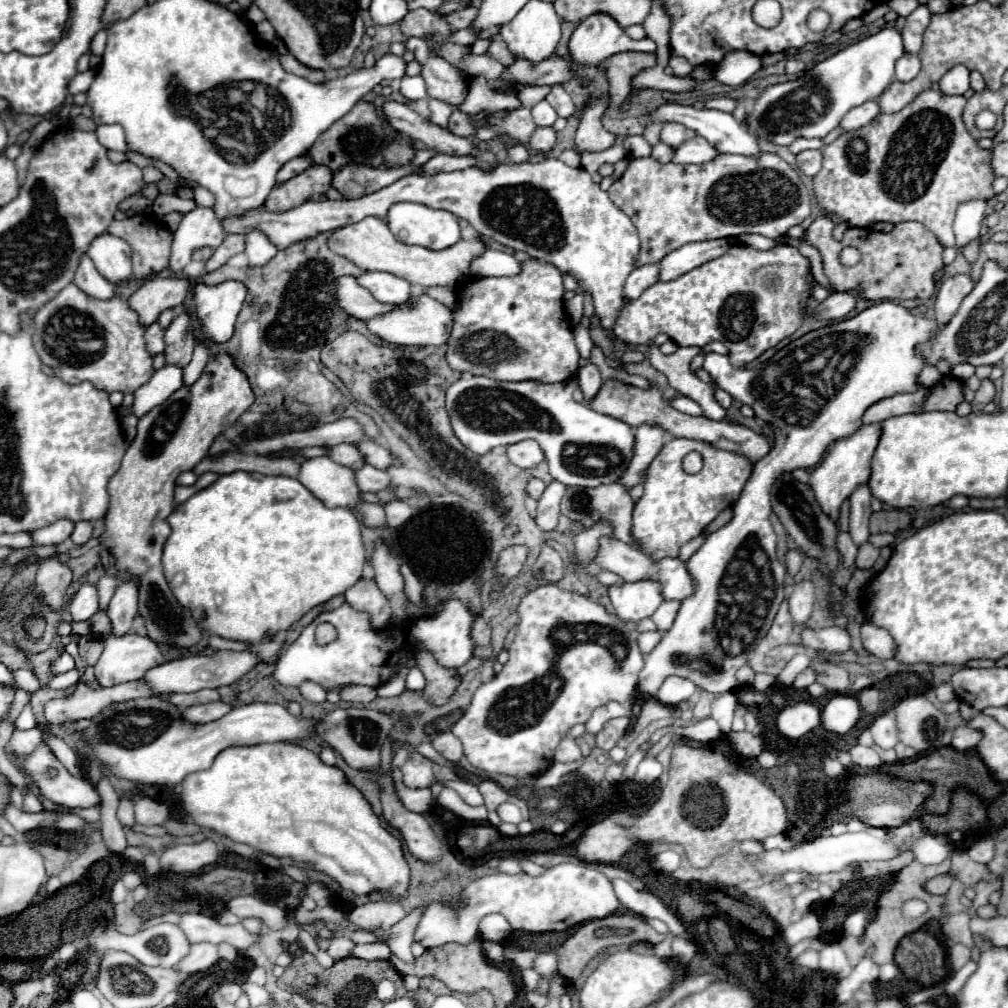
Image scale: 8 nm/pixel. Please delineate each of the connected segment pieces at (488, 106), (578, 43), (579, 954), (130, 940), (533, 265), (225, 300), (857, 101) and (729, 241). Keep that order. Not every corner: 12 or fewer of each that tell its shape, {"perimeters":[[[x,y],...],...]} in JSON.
{"perimeters":[[[482,76],[458,106],[464,114],[520,108],[516,96],[494,92]],[[610,14],[584,18],[570,56],[596,66],[626,50],[656,52],[650,38],[632,40]],[[632,914],[584,922],[560,948],[558,970],[576,980],[602,950],[650,934]],[[176,924],[124,936],[98,950],[124,950],[152,968],[176,970],[190,942]],[[562,274],[456,288],[446,360],[494,380],[566,382],[578,348]],[[242,282],[196,284],[208,340],[226,342],[246,298]],[[884,28],[764,88],[744,124],[774,144],[824,138],[878,98],[904,54]],[[734,238],[686,244],[660,262],[662,282],[720,258]]]}

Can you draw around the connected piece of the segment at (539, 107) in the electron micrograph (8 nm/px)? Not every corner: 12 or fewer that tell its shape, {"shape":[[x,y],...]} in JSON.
{"shape":[[542,100],[532,108],[538,126],[552,126],[552,106]]}

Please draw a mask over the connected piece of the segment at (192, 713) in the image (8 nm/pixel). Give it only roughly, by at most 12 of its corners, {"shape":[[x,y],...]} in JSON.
{"shape":[[226,702],[198,704],[182,712],[182,720],[206,724],[222,718]]}

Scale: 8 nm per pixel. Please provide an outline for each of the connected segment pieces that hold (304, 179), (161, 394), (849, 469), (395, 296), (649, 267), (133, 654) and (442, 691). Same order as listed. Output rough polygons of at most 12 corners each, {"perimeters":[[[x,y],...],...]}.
{"perimeters":[[[310,166],[274,188],[268,210],[284,212],[306,200],[324,200],[332,170]],[[166,364],[134,392],[144,416],[182,388],[182,368]],[[880,424],[834,442],[808,476],[818,504],[840,504],[870,478]],[[390,272],[356,282],[384,304],[402,304],[410,284]],[[658,262],[638,266],[626,280],[624,300],[658,282]],[[106,636],[100,686],[142,680],[162,662],[148,636]],[[426,650],[416,664],[426,676],[426,698],[444,704],[460,684],[456,670]]]}

